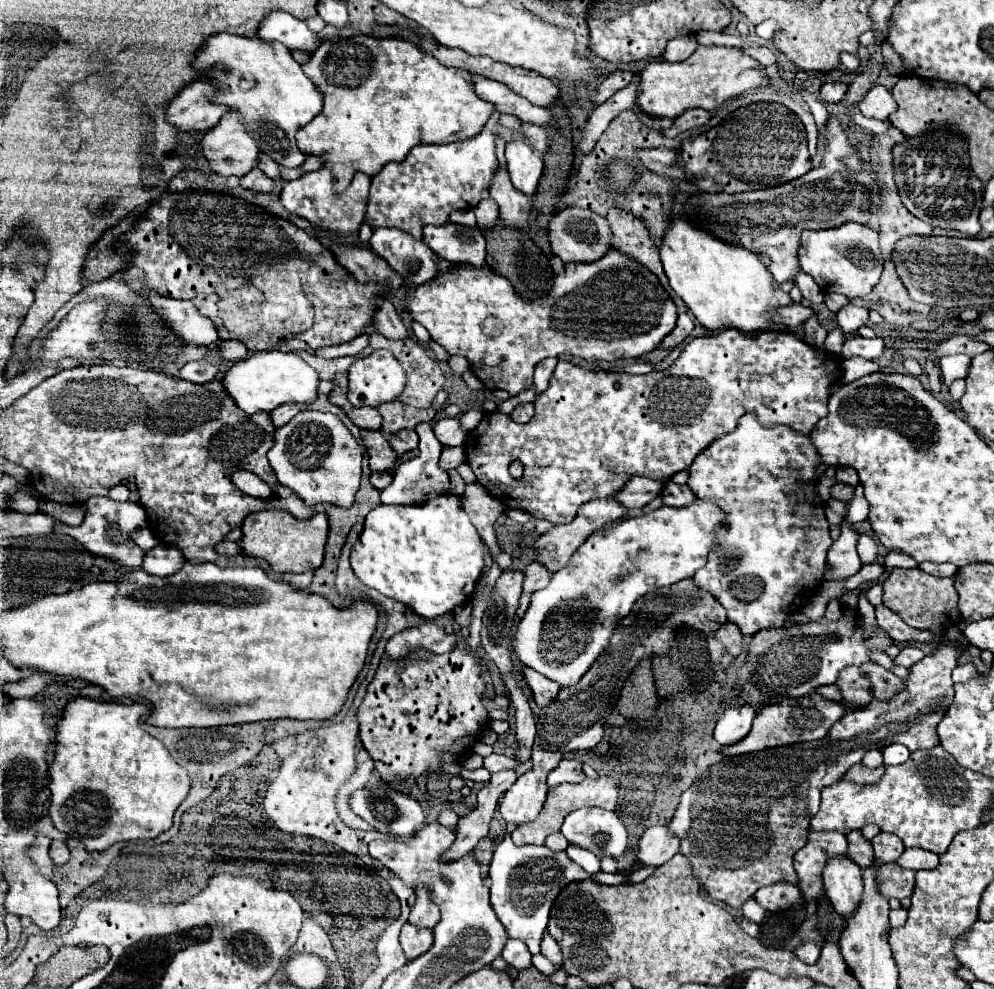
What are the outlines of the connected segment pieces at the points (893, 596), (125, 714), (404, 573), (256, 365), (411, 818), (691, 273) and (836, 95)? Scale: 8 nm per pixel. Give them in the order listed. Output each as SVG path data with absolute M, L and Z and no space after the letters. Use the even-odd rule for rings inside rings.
M895 567L883 581L883 605L897 613L907 625L915 629L929 629L931 625L957 625L961 621L957 609L959 595L953 587L951 577L933 577L921 569L899 569Z
M73 697L57 721L55 755L51 761L49 817L67 837L85 843L87 851L103 851L117 841L155 839L173 825L173 813L189 793L189 777L179 767L161 741L139 725L139 717L149 711L145 703L105 703L89 697Z
M445 493L423 505L379 505L371 509L363 533L353 545L351 567L367 587L409 605L425 619L433 619L451 613L457 605L469 601L483 569L483 543L463 511L459 497Z
M261 351L253 353L249 359L237 361L223 375L223 387L235 401L235 405L253 415L257 411L273 411L275 407L295 401L295 403L311 403L317 399L317 371L311 369L299 355L281 353L281 351Z
M381 787L357 789L349 799L349 809L355 815L359 815L361 819L365 819L379 833L387 833L387 835L395 835L395 837L405 837L405 839L413 837L425 825L423 809L415 799L411 799L409 795L397 793L397 791L381 793Z
M673 209L669 211L669 225L659 253L669 285L693 311L697 321L711 331L737 327L745 333L757 333L773 325L771 315L777 307L791 305L791 297L775 287L771 273L755 253L723 243L715 235L699 231L699 227L691 227Z
M825 83L821 87L821 99L827 103L839 103L847 93L847 85L845 83Z

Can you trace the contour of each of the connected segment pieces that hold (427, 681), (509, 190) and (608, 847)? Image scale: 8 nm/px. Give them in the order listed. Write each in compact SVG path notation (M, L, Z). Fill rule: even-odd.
M423 649L413 651L403 661L389 659L381 663L375 679L367 687L367 695L359 705L359 737L363 747L369 751L375 761L375 771L383 781L399 781L399 779L417 779L423 771L441 769L443 753L453 753L461 757L479 737L483 721L489 717L481 703L481 693L485 689L485 681L481 679L483 667L479 661L465 649L453 649L443 655L431 655Z
M501 169L495 173L495 179L491 181L491 197L499 205L499 217L505 225L523 225L529 221L531 203L529 197L521 191L515 191L511 185L507 169Z
M583 807L565 817L561 833L571 845L593 851L595 855L619 857L627 849L627 829L613 811Z

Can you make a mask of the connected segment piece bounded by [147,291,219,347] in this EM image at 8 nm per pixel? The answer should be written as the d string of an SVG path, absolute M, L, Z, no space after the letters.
M147 291L151 305L165 317L171 329L191 345L211 345L219 339L211 319L203 317L189 301L159 297L155 291Z

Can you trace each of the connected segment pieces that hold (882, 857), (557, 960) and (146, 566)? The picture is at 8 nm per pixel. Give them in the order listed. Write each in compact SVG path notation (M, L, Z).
M879 833L871 843L873 843L873 849L875 849L877 863L895 861L905 851L903 841L897 835L891 835L891 833Z
M545 933L543 941L541 941L541 953L543 953L547 959L551 959L555 965L561 965L561 949L559 949L557 941L555 941L549 933Z
M157 545L145 553L141 569L151 575L173 575L185 563L185 557L179 549L169 545Z

